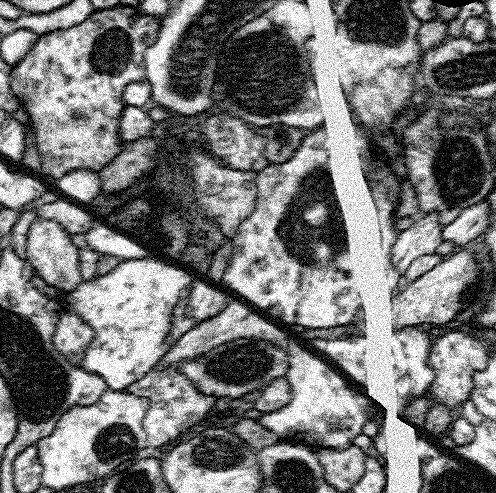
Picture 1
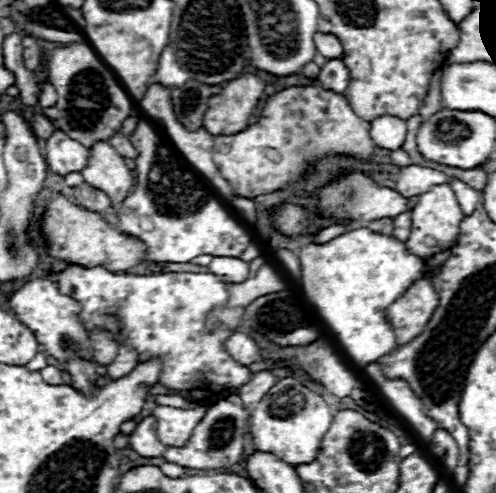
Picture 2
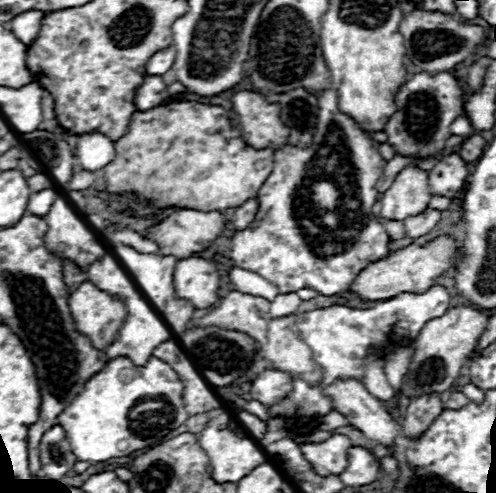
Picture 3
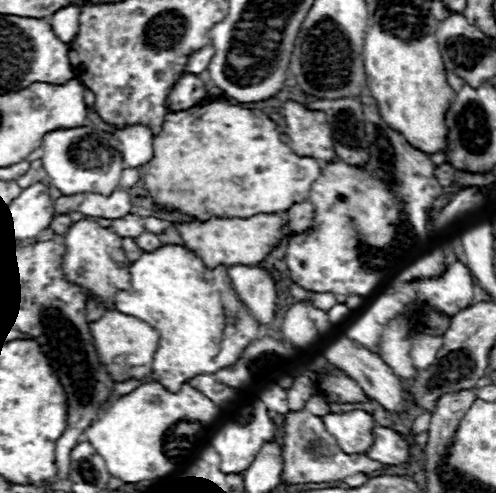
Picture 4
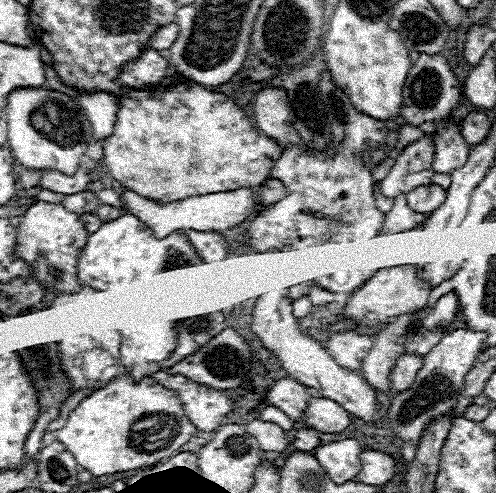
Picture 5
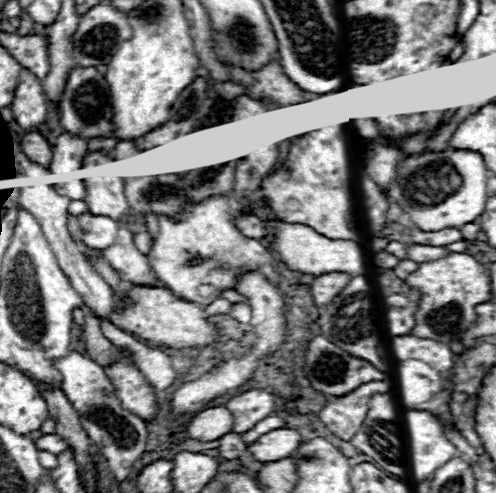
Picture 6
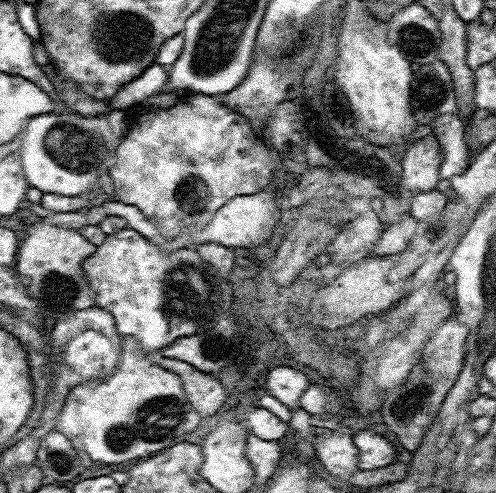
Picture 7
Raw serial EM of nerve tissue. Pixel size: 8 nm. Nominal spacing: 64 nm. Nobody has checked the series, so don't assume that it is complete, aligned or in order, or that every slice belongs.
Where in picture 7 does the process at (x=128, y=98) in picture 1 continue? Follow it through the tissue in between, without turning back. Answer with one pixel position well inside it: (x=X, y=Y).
(x=171, y=51)

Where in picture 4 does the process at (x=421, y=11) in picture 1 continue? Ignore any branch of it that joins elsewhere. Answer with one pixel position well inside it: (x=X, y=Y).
(x=456, y=3)

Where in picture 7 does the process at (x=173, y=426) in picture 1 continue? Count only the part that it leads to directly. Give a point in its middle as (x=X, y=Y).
(x=206, y=394)

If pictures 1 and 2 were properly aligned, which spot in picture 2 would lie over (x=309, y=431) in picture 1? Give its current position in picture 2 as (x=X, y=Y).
(x=212, y=387)

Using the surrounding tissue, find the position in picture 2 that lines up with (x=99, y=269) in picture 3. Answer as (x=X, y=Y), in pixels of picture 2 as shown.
(x=406, y=270)

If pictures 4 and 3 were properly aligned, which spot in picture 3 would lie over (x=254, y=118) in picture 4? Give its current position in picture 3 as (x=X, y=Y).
(x=214, y=115)

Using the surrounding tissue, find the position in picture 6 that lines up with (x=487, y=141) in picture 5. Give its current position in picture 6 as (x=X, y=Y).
(x=29, y=166)

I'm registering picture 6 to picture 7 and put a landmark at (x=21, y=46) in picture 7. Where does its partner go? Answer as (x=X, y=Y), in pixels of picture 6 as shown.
(x=476, y=37)

